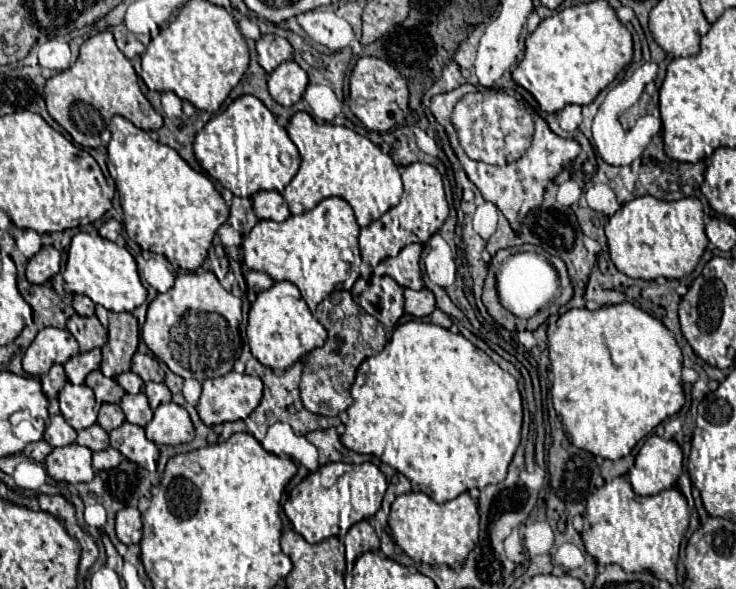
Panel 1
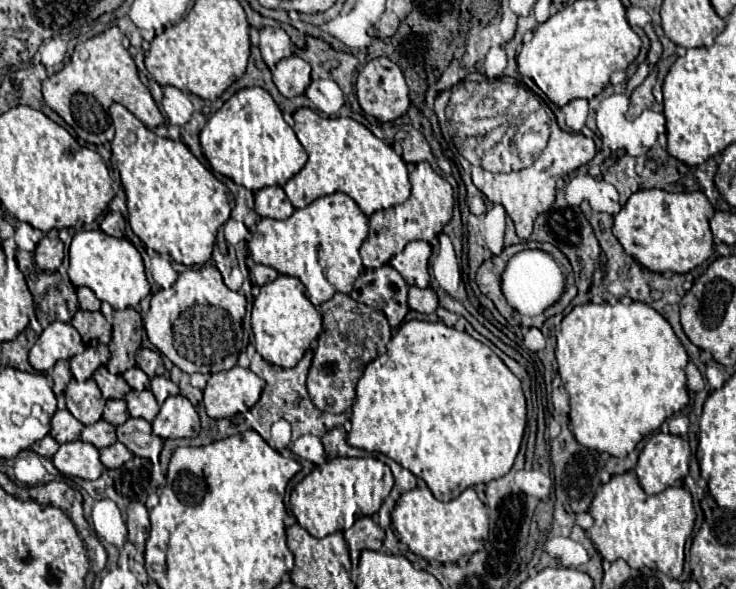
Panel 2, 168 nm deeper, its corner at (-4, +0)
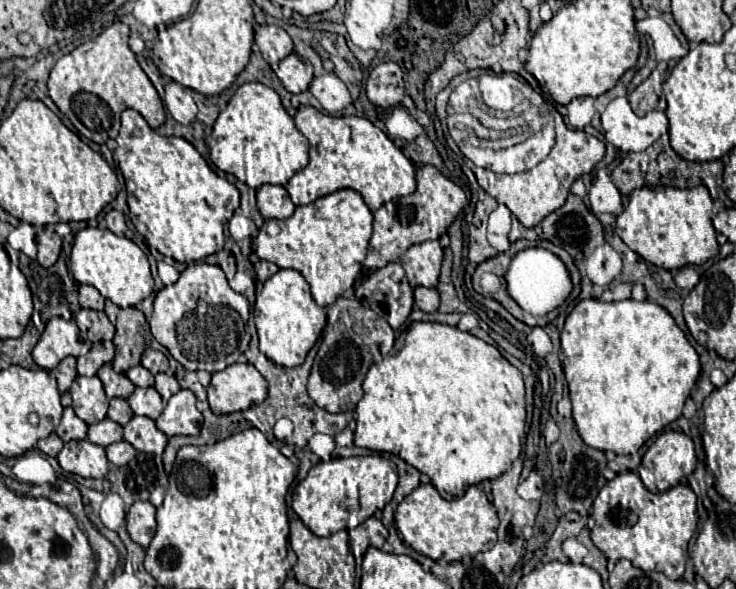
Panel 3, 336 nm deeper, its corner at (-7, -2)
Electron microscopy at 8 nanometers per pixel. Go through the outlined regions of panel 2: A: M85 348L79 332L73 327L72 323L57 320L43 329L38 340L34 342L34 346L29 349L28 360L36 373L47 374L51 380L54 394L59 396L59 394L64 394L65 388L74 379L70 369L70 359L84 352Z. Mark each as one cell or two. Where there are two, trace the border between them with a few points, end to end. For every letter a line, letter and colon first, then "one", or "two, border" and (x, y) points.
A: two, border (69, 360), (59, 359), (46, 373)

